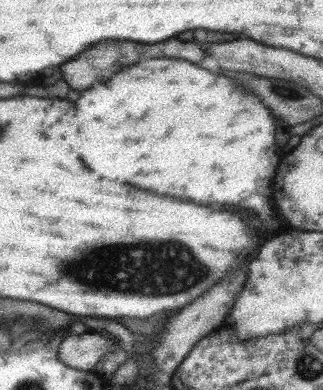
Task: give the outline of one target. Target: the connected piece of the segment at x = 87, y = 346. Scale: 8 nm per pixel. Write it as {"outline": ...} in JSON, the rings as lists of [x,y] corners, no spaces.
{"outline":[[[89,330],[72,335],[66,333],[64,339],[56,348],[57,358],[69,368],[92,372],[95,363],[107,352],[117,345],[113,336],[104,336]]]}

